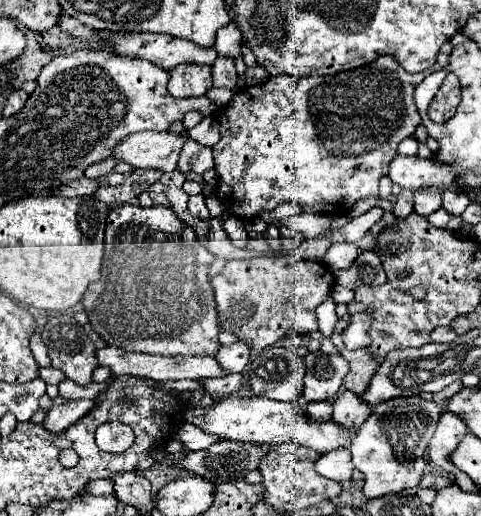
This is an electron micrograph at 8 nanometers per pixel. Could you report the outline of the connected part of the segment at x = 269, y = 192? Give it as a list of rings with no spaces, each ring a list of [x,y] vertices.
[[[378,58],[372,64],[360,66],[350,72],[340,72],[334,76],[308,76],[308,78],[294,78],[294,76],[270,76],[266,82],[258,86],[248,86],[236,92],[232,102],[222,108],[220,112],[220,142],[214,144],[214,166],[220,176],[218,184],[218,198],[222,200],[222,206],[226,208],[228,214],[238,216],[238,218],[254,218],[260,216],[262,212],[272,212],[278,204],[282,202],[294,202],[298,204],[304,212],[314,212],[314,214],[338,214],[338,204],[340,204],[340,214],[348,214],[352,206],[360,198],[368,196],[378,196],[378,182],[384,174],[388,174],[388,164],[396,156],[396,148],[404,138],[414,136],[416,126],[420,124],[420,114],[414,104],[414,88],[424,80],[426,74],[408,74],[402,70],[402,66],[396,64],[394,58]]]

